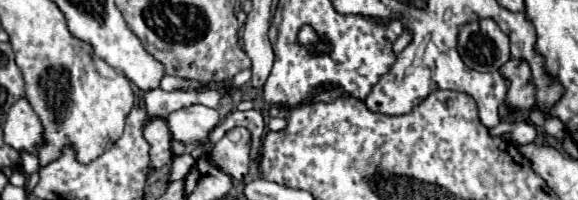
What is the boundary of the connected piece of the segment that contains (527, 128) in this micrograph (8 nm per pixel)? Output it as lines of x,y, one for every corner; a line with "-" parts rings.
512,119
512,121
502,121
498,127
490,129
490,133
494,135
502,135
502,133
510,133
510,141
518,143
518,145
530,145
530,143
538,143
538,129
536,125
532,125
528,119

